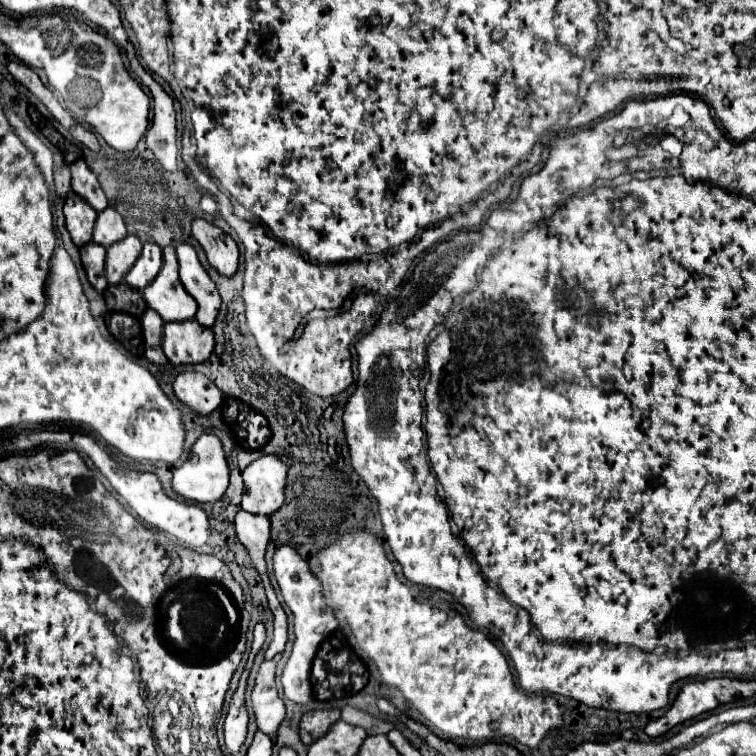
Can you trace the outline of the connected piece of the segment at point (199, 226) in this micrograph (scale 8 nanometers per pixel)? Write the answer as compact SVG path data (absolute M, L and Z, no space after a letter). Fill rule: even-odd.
M194 218L192 220L192 236L200 242L202 250L208 256L208 262L224 276L232 276L238 268L238 246L236 242L222 232L218 226Z

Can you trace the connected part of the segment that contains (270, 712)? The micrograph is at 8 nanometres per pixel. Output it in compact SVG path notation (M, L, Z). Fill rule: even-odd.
M280 654L272 660L262 662L258 676L256 676L256 686L252 690L252 708L254 708L258 730L266 732L268 736L272 736L276 732L276 728L280 726L280 722L286 716L284 702L278 696L276 684L274 684L274 672L276 672L278 658L280 658Z

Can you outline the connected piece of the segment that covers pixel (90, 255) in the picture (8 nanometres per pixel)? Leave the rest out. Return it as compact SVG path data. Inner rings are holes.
M88 242L86 246L80 248L80 256L82 256L82 264L84 264L84 270L88 274L90 284L98 292L102 292L108 286L108 282L104 278L104 256L106 256L106 248L100 246L100 244Z

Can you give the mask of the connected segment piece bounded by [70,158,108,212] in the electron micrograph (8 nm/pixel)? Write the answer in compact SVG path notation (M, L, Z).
M82 158L72 162L70 170L72 170L72 190L80 198L84 198L96 212L102 212L108 206L108 200L98 184L98 178L94 176L94 172L86 166L86 162Z

